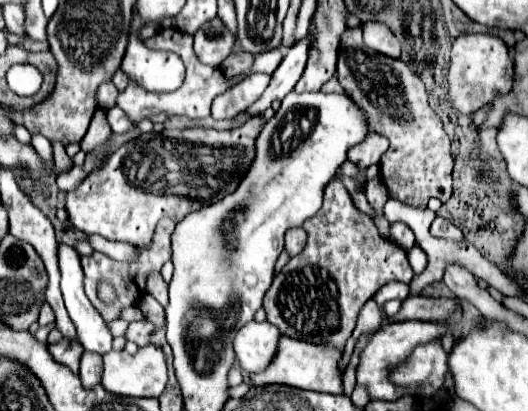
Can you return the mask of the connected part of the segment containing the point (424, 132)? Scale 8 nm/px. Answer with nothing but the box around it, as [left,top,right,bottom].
[336,25,452,207]

